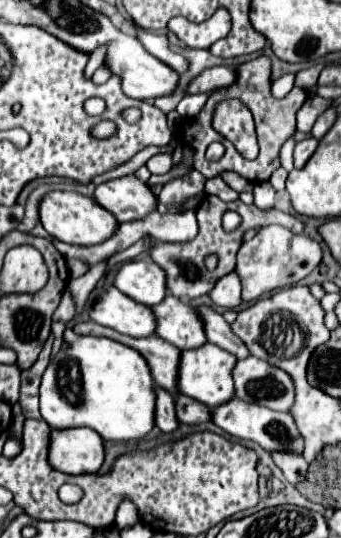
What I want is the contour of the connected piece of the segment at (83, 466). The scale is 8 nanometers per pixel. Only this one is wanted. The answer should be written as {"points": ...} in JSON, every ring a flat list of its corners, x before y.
{"points":[[77,427,69,431,51,431,51,467,81,475,97,473,105,461,103,437,87,427]]}

